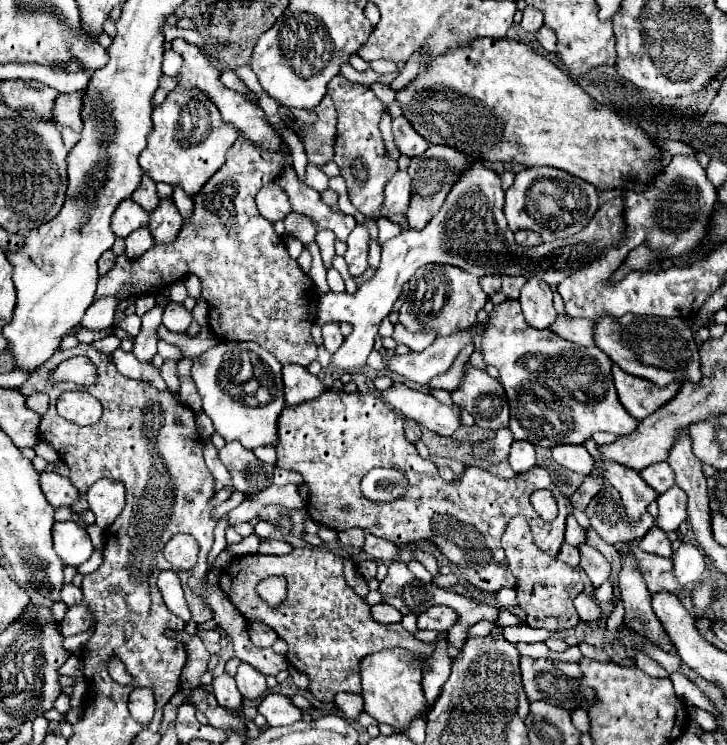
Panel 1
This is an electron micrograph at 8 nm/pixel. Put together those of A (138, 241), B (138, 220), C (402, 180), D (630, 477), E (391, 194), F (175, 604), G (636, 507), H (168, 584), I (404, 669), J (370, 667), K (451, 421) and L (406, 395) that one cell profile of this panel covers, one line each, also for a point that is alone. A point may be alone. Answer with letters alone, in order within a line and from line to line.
A
B
C E
D G
F H
I J
K L

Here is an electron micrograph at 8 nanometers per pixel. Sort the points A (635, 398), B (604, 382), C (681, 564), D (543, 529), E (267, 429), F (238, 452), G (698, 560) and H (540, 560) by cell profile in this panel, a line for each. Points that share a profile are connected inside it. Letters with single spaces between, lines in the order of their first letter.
A
B
C G
D
E
F
H

